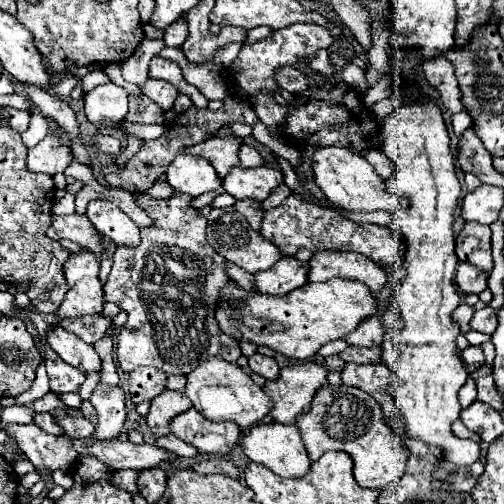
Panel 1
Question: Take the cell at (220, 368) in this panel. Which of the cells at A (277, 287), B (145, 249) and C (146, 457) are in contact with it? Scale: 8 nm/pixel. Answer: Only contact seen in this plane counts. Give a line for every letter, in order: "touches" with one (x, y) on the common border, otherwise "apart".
A: apart
B: touches (207, 358)
C: apart

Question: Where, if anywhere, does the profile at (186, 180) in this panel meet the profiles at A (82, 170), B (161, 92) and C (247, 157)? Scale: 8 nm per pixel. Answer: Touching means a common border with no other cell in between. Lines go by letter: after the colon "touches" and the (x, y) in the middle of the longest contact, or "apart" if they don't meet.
A: apart
B: apart
C: apart

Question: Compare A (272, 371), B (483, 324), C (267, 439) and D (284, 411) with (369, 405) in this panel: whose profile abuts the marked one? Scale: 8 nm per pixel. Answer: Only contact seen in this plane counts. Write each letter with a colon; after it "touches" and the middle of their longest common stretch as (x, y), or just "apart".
A: apart
B: apart
C: touches (303, 444)
D: touches (310, 403)

